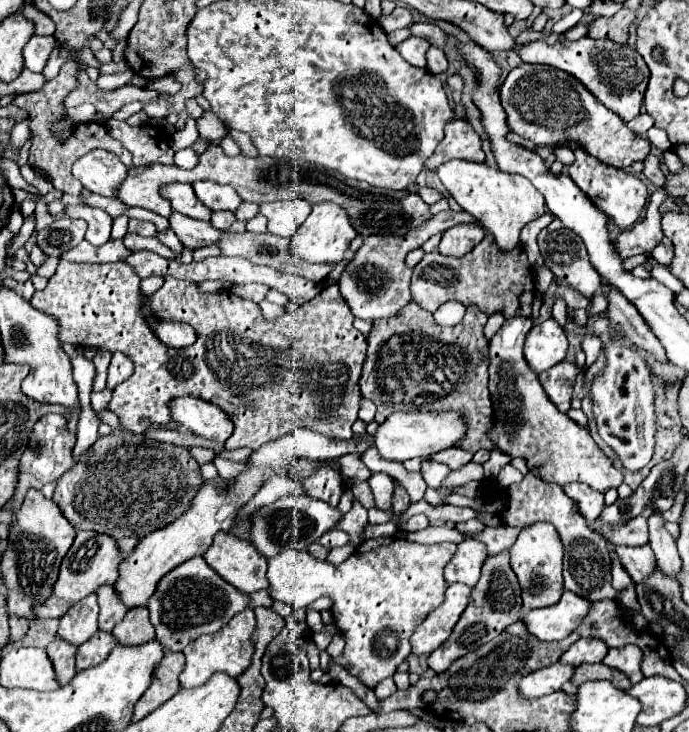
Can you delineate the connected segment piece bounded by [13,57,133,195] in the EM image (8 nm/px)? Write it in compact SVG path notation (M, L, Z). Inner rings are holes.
M71 57L65 61L65 65L61 67L59 75L55 79L51 79L47 85L45 85L45 91L39 91L39 93L23 93L23 95L17 95L13 99L13 105L25 109L29 113L29 129L31 129L31 149L29 149L29 161L27 165L31 165L33 169L45 173L53 187L61 193L69 193L69 195L81 195L83 187L81 183L71 175L71 165L83 157L85 153L89 153L91 149L105 149L109 153L115 153L121 163L131 169L133 163L131 163L131 153L117 141L109 135L107 127L103 123L97 123L97 121L91 121L91 123L81 123L81 125L73 125L71 129L71 135L63 141L57 139L53 127L57 123L61 123L65 119L65 97L77 89L79 85L79 73L85 71L87 67L77 59L77 57Z

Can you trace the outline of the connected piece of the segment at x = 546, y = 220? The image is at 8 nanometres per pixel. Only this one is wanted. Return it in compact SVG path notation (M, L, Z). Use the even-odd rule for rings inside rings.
M541 215L537 219L533 219L525 229L521 229L521 243L523 243L523 249L527 251L527 257L529 257L529 263L533 263L533 267L541 267L543 265L543 258L539 251L537 244L537 235L539 231L549 225L553 219L553 215Z

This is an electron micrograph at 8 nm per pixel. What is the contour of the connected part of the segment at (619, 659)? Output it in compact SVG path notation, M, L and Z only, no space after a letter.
M625 645L621 649L609 649L605 657L605 665L625 671L633 683L639 683L645 675L641 671L641 661L643 661L643 651L637 645Z

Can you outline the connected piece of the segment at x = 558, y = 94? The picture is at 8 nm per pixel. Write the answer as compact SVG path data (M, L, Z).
M523 63L511 69L499 89L499 95L509 127L535 145L553 147L553 143L573 141L601 163L617 169L625 169L633 161L643 161L651 149L647 139L635 135L627 123L599 103L579 79L549 65Z

